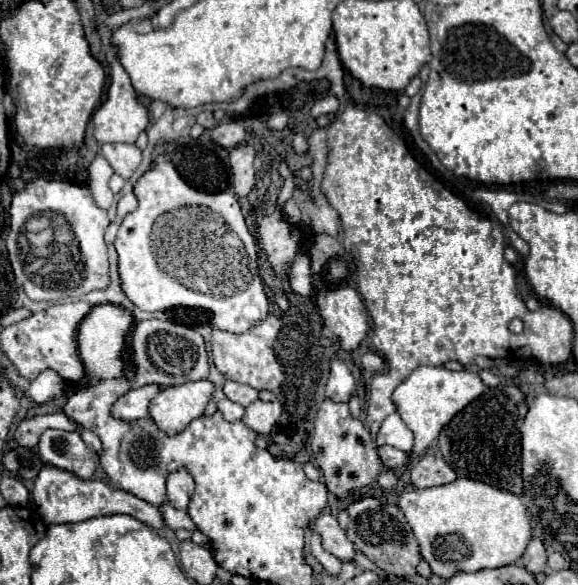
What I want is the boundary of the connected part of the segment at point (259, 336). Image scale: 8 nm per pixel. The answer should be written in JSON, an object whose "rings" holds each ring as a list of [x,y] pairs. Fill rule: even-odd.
{"rings":[[[269,314],[263,322],[253,326],[245,334],[231,334],[213,326],[211,332],[211,356],[215,368],[227,378],[239,384],[247,384],[255,390],[277,390],[283,382],[281,366],[273,354],[273,342],[281,330],[281,322],[275,314]]]}

